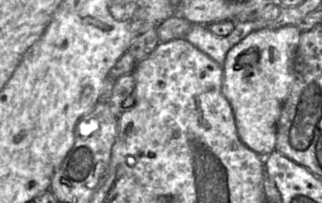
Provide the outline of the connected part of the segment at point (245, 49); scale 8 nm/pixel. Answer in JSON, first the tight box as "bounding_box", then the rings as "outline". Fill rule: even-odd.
{"bounding_box":[222,25,301,157],"outline":[[[296,25],[255,30],[233,46],[225,58],[222,94],[232,107],[240,140],[261,157],[266,157],[275,150],[277,123],[295,78],[294,62],[300,36],[301,31]]]}

